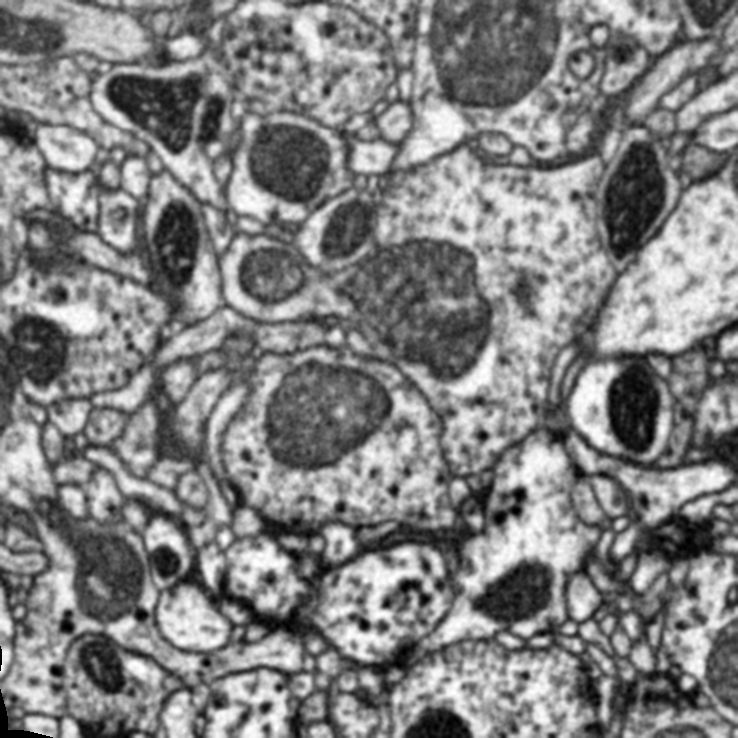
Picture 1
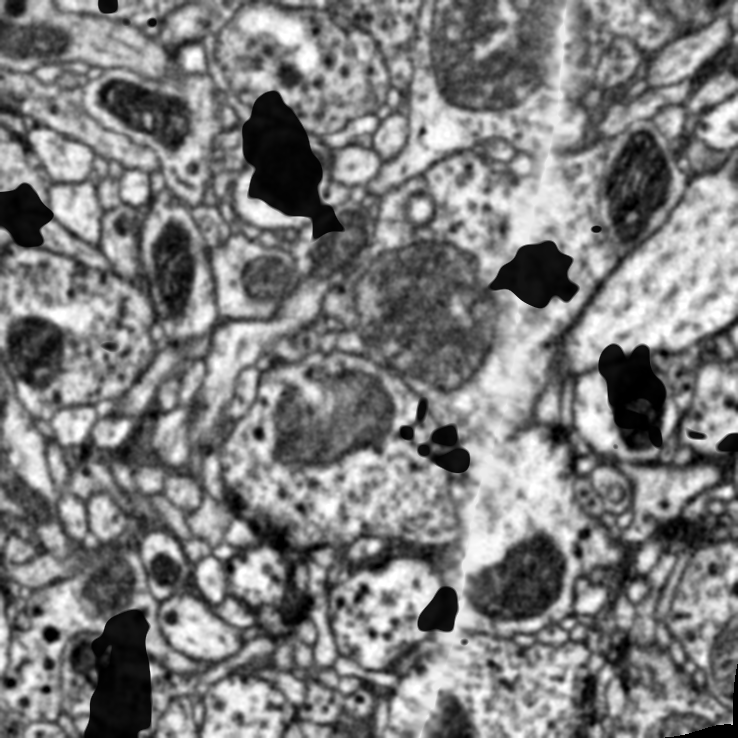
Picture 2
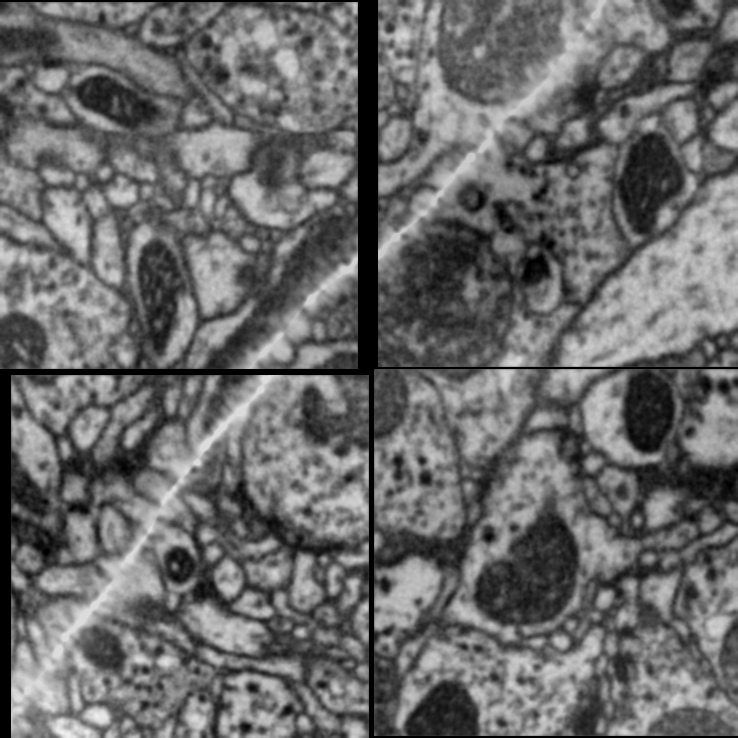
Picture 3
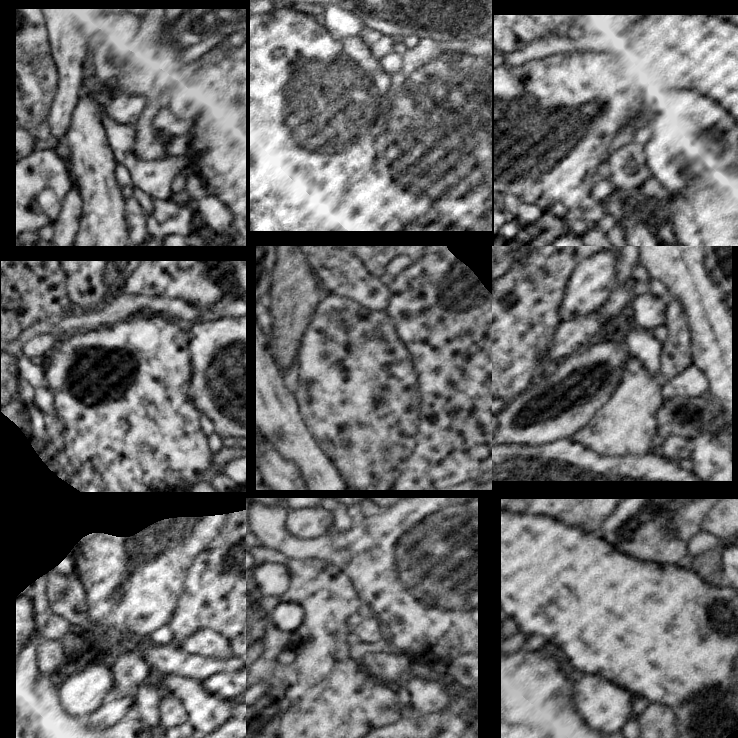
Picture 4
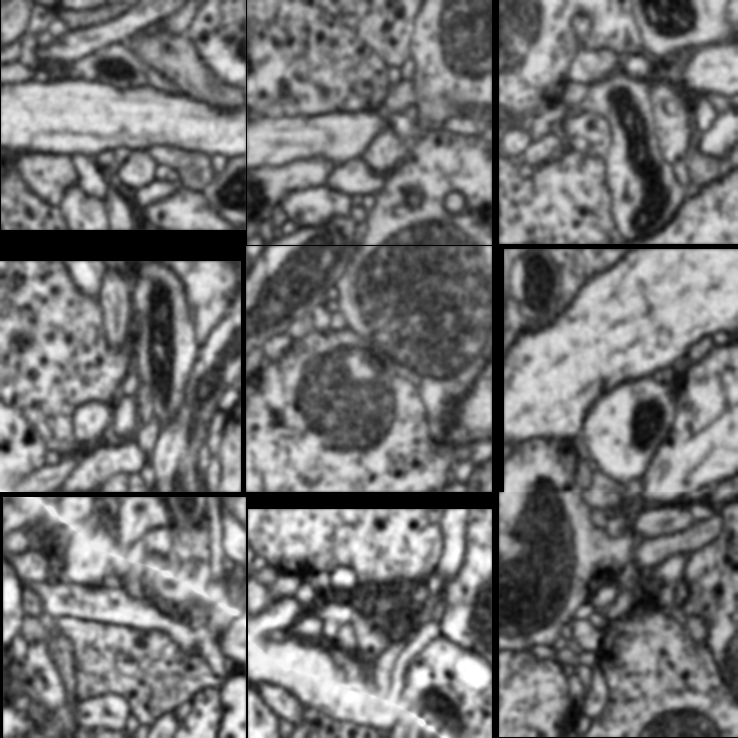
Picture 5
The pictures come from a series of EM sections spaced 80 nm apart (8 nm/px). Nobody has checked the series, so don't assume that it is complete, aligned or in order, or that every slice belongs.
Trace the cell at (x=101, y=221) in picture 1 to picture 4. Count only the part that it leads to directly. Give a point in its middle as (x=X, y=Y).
(x=571, y=337)

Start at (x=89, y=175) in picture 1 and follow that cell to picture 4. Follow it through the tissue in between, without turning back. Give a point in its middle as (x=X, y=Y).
(x=591, y=283)

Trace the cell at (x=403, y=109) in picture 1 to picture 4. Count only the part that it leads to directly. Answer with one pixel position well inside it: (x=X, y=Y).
(x=308, y=523)

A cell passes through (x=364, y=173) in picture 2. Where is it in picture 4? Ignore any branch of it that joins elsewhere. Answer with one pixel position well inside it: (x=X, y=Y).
(x=282, y=476)

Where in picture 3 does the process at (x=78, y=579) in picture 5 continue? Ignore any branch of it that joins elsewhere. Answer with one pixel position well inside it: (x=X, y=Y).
(x=80, y=532)

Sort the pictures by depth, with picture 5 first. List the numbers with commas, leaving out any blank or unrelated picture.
5, 4, 3, 2, 1

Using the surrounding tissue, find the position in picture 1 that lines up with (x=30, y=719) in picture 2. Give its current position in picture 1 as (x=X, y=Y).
(x=31, y=712)

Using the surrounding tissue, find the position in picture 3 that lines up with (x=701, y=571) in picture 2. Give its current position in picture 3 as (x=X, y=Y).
(x=708, y=571)

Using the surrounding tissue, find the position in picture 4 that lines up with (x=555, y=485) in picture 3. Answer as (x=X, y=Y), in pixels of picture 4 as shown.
(x=601, y=112)

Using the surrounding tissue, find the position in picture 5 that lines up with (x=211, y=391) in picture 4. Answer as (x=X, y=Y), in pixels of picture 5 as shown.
(x=506, y=628)

